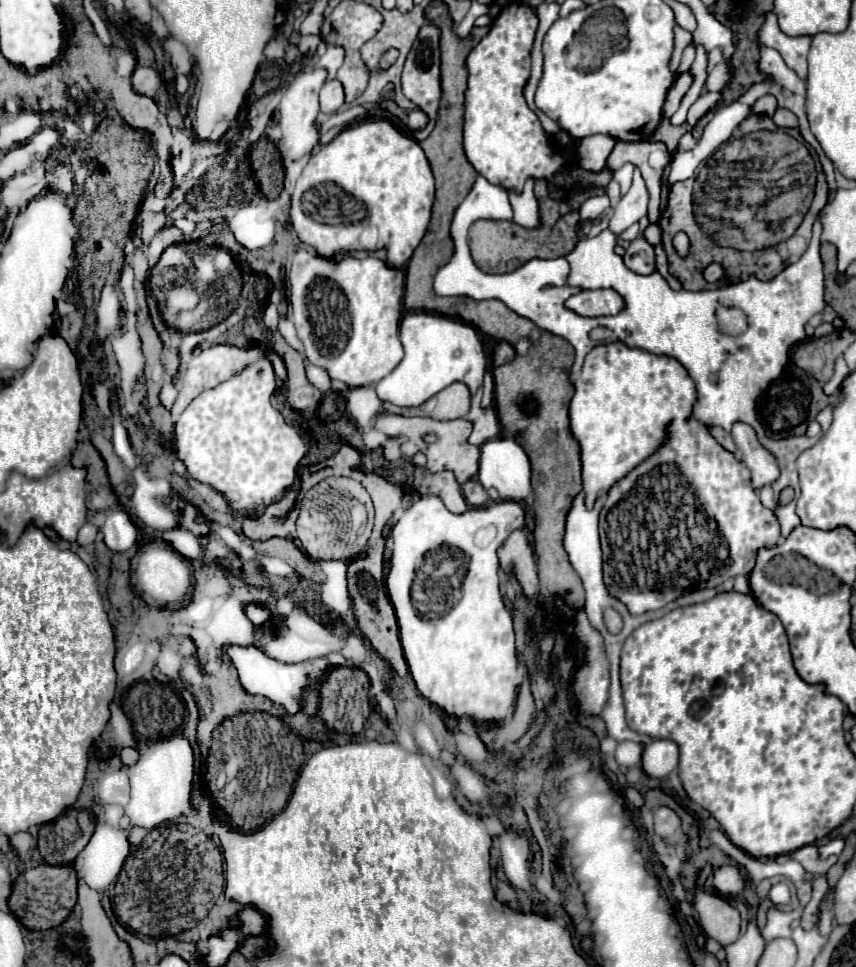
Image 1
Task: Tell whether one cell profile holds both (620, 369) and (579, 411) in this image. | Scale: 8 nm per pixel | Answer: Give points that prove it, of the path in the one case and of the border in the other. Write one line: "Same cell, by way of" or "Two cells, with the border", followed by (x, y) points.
Same cell, by way of (620, 386), (605, 405)

